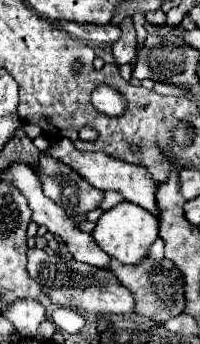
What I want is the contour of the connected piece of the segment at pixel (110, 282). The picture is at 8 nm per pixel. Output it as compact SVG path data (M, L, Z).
M29 249L27 251L29 263L27 271L31 277L41 285L43 293L51 299L53 305L57 307L71 307L77 311L87 311L93 315L131 315L135 311L135 297L133 293L117 279L117 275L109 269L101 269L95 265L83 265L75 259L63 261L53 257L51 253L43 249Z

